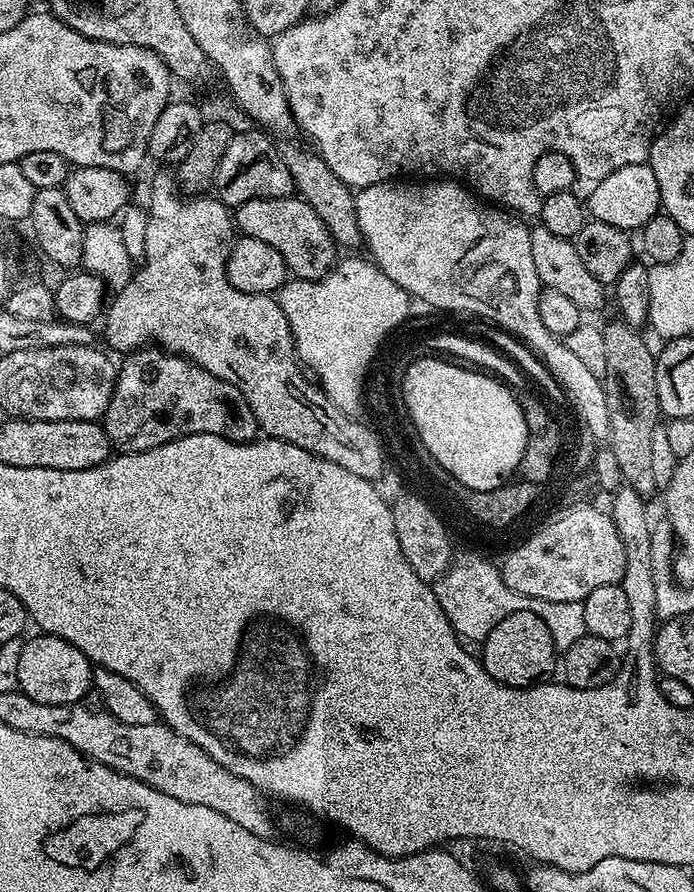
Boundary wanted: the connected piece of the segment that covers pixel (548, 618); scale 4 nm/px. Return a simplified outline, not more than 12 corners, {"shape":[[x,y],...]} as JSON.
{"shape":[[488,558],[434,587],[459,637],[538,614],[557,649],[588,635],[581,602],[526,598]]}

